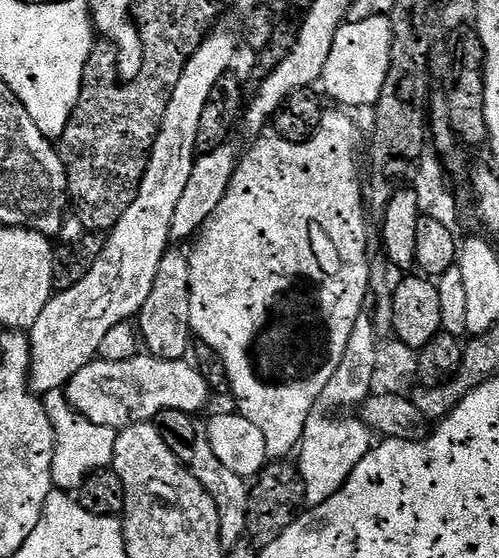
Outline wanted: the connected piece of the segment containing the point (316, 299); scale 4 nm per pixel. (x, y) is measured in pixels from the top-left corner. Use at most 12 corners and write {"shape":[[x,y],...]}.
{"shape":[[360,133],[264,135],[190,249],[191,332],[269,458],[370,297]]}

